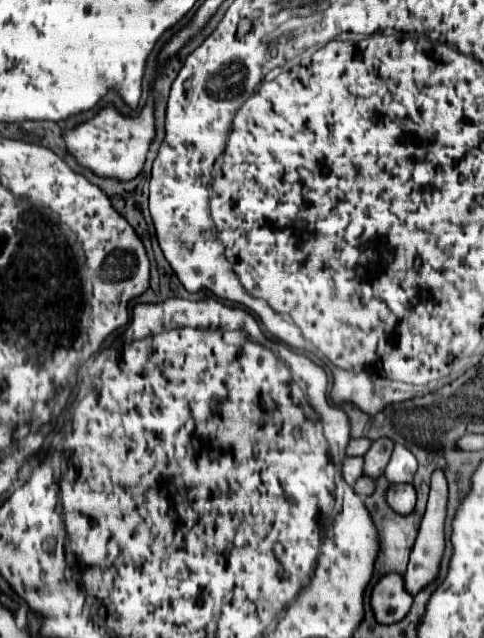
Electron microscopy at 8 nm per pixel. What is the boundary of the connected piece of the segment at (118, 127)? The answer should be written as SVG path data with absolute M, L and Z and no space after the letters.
M148 101L148 105L138 117L122 117L118 111L114 111L114 107L106 107L96 117L64 135L68 151L76 155L80 165L90 167L100 177L116 177L120 181L130 181L140 173L152 137L154 137L152 101Z

